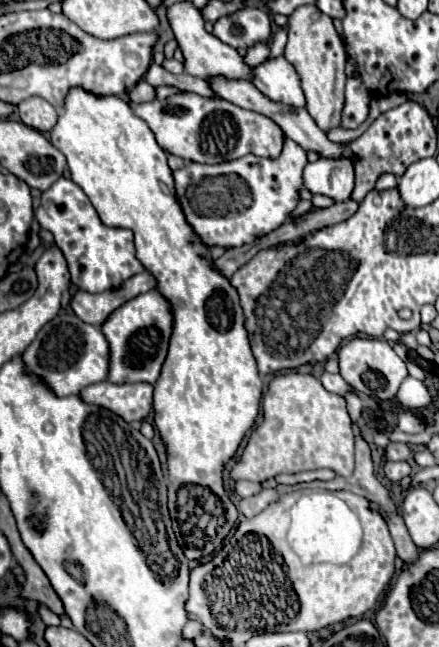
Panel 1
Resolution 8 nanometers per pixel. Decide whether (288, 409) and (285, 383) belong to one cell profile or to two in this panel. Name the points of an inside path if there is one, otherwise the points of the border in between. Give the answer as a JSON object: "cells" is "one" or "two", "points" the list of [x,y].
{"cells":"one","points":[[286,402]]}

